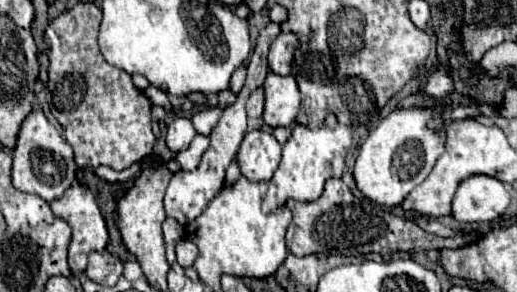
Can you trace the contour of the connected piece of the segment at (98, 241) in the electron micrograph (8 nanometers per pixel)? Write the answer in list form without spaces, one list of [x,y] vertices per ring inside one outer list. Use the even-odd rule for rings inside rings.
[[[71,186],[61,198],[55,198],[51,202],[51,210],[53,210],[55,216],[67,220],[71,230],[73,230],[71,246],[68,249],[68,264],[71,272],[73,272],[73,276],[79,276],[85,270],[85,266],[87,266],[89,252],[105,250],[107,240],[109,240],[107,226],[105,226],[105,220],[103,220],[101,212],[99,212],[95,196],[93,196],[93,192],[87,186]]]

